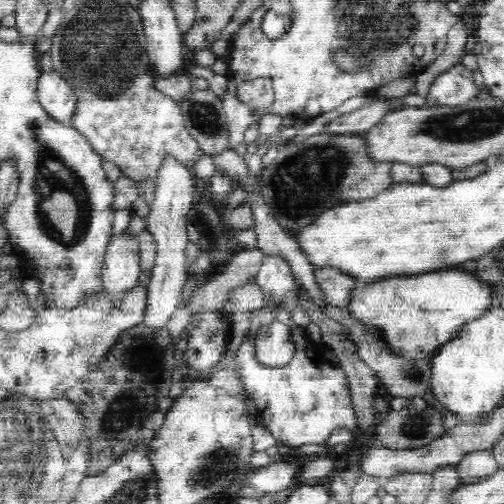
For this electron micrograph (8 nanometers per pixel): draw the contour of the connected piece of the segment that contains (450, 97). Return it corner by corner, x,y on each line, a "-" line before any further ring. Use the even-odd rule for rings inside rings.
459,63
436,77
425,100
430,105
456,106
478,98
481,86
474,82
473,71

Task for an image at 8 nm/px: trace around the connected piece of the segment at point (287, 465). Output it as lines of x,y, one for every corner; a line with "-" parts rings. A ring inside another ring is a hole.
279,461
260,471
250,474
247,485
265,492
266,496
286,489
294,482
297,466
294,463

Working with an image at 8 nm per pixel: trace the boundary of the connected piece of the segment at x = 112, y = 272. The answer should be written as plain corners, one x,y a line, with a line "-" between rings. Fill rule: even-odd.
126,228
113,233
108,243
101,274
106,292
112,297
119,297
123,290
138,282
141,268
137,235

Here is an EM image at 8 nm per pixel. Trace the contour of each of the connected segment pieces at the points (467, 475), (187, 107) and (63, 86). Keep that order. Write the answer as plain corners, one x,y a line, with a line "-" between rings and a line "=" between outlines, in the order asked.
492,451
476,452
455,466
458,484
476,484
499,470
=
212,86
200,90
193,88
181,100
179,108
186,130
206,154
229,148
223,104
=
55,71
40,74
36,96
49,118
60,124
71,125
78,108
78,95

